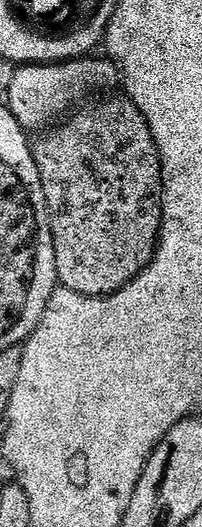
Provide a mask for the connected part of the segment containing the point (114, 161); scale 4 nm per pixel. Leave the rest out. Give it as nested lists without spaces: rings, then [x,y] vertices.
[[[127,98],[108,100],[105,104],[98,105],[97,108],[83,108],[73,111],[63,122],[57,123],[55,126],[49,127],[43,134],[37,135],[40,137],[32,144],[32,157],[38,166],[38,174],[42,182],[48,217],[50,217],[50,226],[52,227],[56,279],[71,292],[99,298],[120,292],[148,267],[151,260],[156,258],[156,246],[160,243],[160,224],[164,221],[164,167],[160,165],[160,151],[156,145],[154,134],[146,122],[142,110],[133,100]]]

